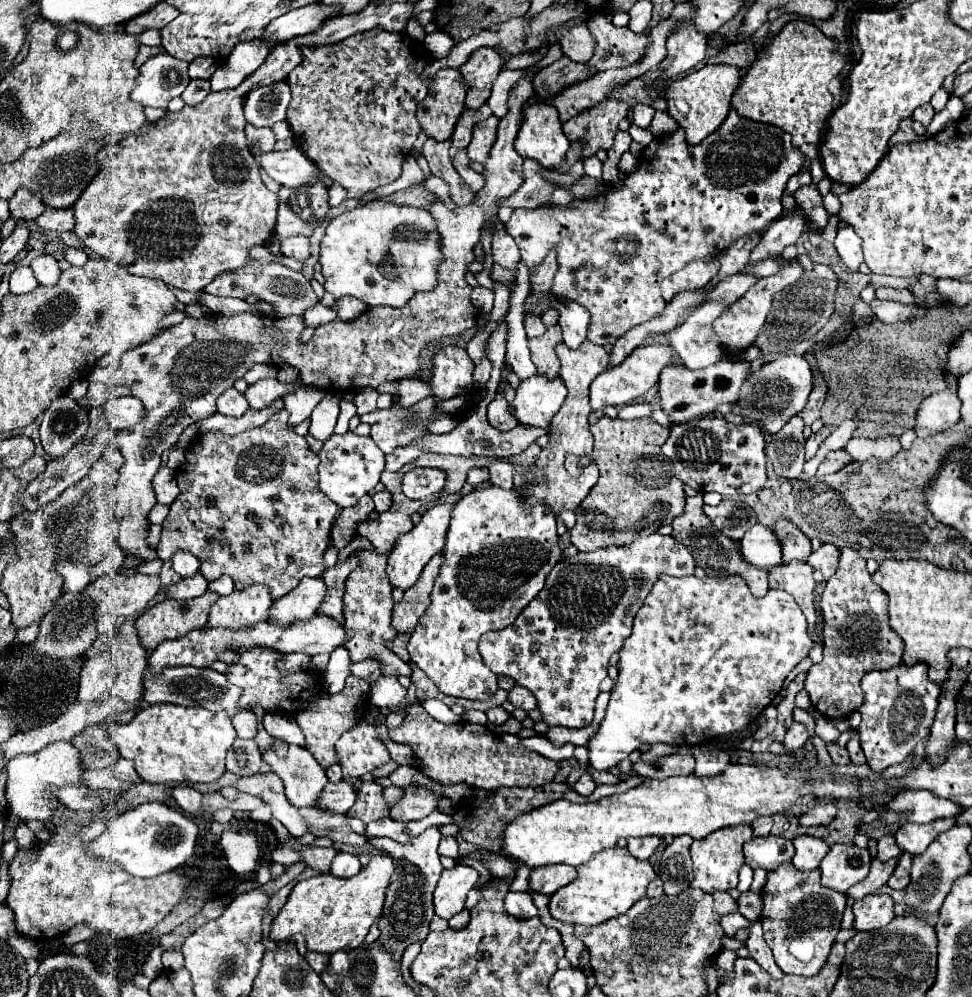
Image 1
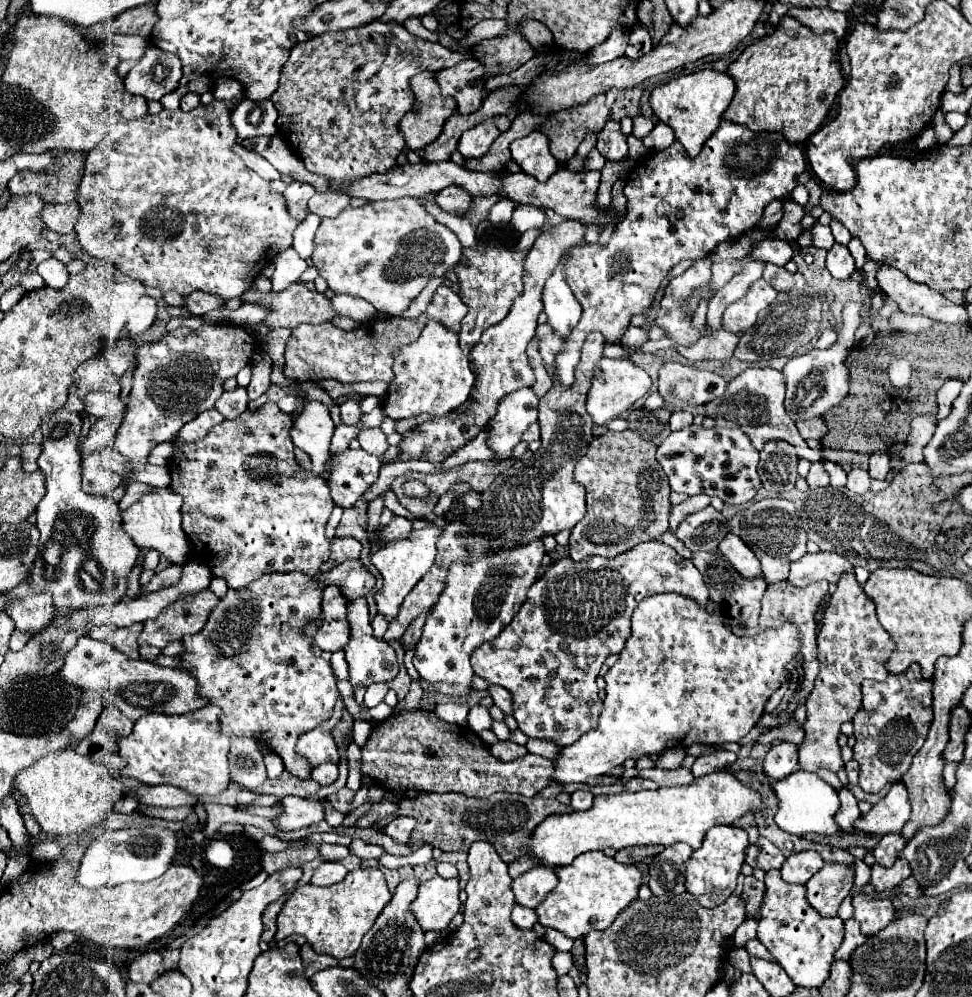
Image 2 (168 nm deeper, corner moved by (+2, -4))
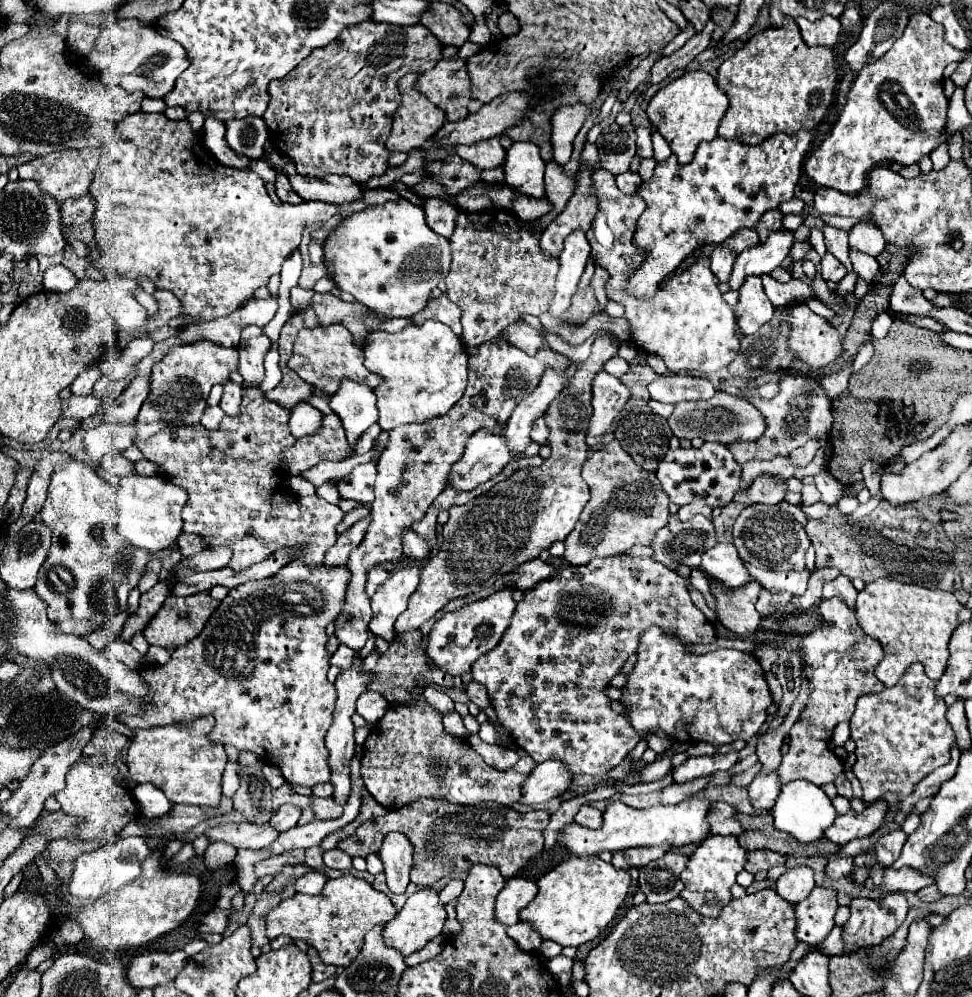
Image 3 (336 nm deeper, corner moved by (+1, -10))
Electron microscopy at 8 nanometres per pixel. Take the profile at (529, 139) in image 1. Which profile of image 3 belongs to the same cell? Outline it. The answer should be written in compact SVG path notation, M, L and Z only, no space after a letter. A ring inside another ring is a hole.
M520 142L512 144L510 150L506 150L506 162L504 162L504 184L512 186L512 190L518 190L530 198L544 198L544 162L540 158L540 150L536 144Z

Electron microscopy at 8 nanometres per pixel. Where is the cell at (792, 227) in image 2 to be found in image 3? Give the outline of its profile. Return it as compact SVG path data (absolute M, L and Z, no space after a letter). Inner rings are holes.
M768 210L762 214L762 218L758 220L758 224L754 226L754 230L760 236L760 242L764 242L768 238L768 232L776 232L776 228L782 228L782 212L780 210Z

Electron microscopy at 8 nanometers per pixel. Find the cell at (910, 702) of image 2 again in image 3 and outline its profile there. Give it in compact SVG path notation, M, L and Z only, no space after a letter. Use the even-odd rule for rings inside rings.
M920 662L912 664L896 686L882 690L880 694L864 694L856 704L856 712L850 720L852 740L856 742L856 764L852 766L856 778L862 784L862 800L866 804L882 800L886 792L896 792L898 798L912 794L914 786L938 766L950 760L950 748L956 744L956 736L946 720L946 704L936 696L936 682L928 680Z

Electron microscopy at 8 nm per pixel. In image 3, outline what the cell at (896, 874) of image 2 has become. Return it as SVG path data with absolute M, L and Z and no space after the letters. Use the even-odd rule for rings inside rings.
M886 868L882 890L888 894L890 892L918 892L932 884L934 884L934 876L926 876L914 868L900 868L900 870Z

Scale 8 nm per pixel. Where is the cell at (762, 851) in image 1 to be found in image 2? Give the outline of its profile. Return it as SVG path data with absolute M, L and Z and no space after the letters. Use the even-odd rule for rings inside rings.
M759 838L757 844L747 846L745 862L749 866L753 866L753 868L761 868L761 870L767 872L771 868L781 868L783 862L785 862L785 856L783 856L783 852L775 844L771 844L765 838Z

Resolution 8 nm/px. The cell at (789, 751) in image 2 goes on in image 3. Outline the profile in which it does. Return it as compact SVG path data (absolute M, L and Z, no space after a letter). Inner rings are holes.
M770 772L768 776L758 774L754 782L748 786L750 804L756 812L770 810L778 798L778 792L780 792L780 784L776 784L776 772Z

